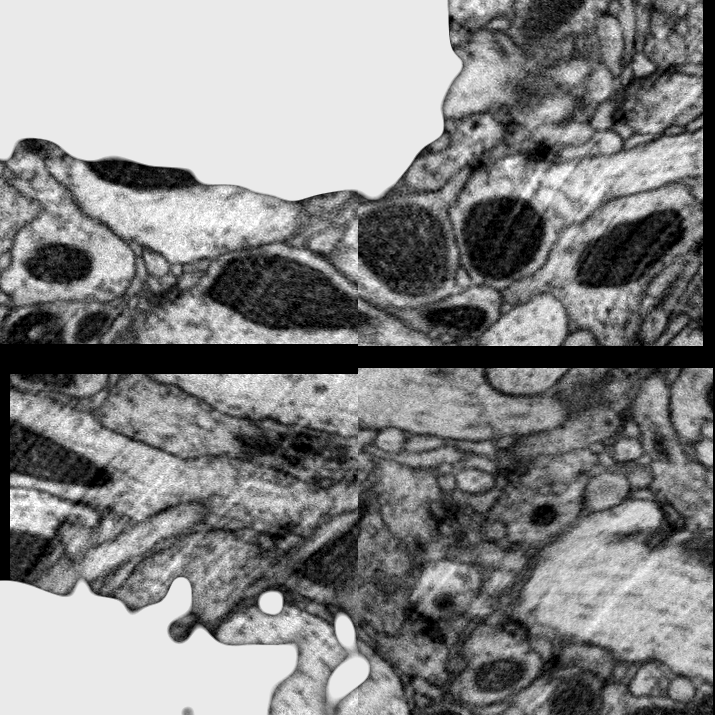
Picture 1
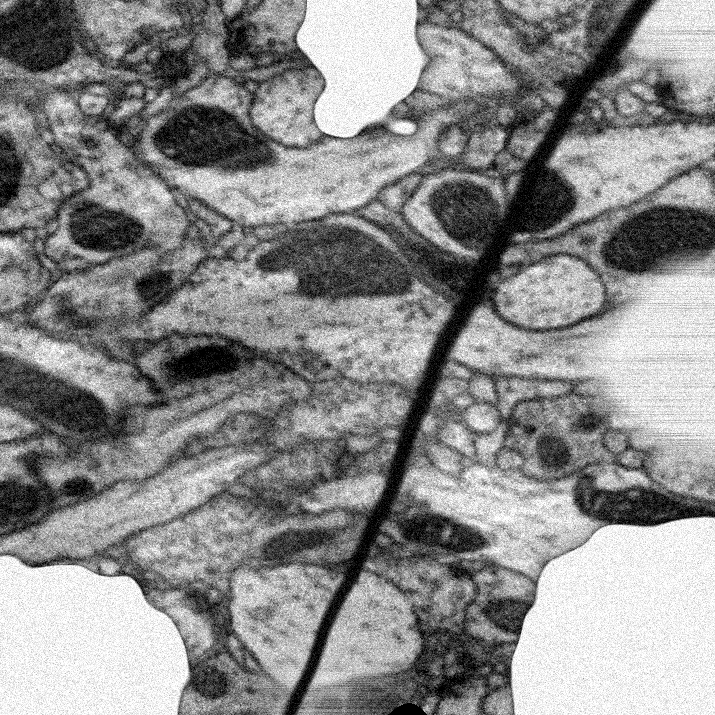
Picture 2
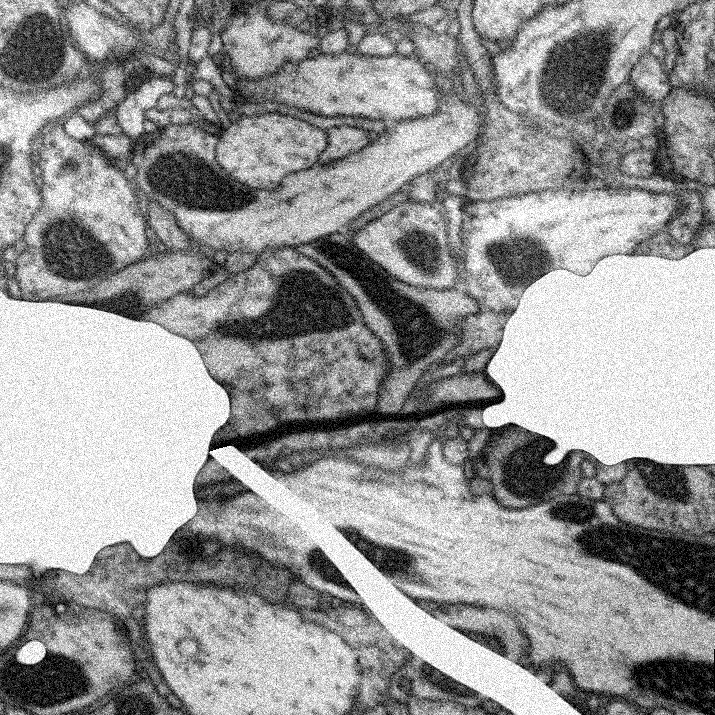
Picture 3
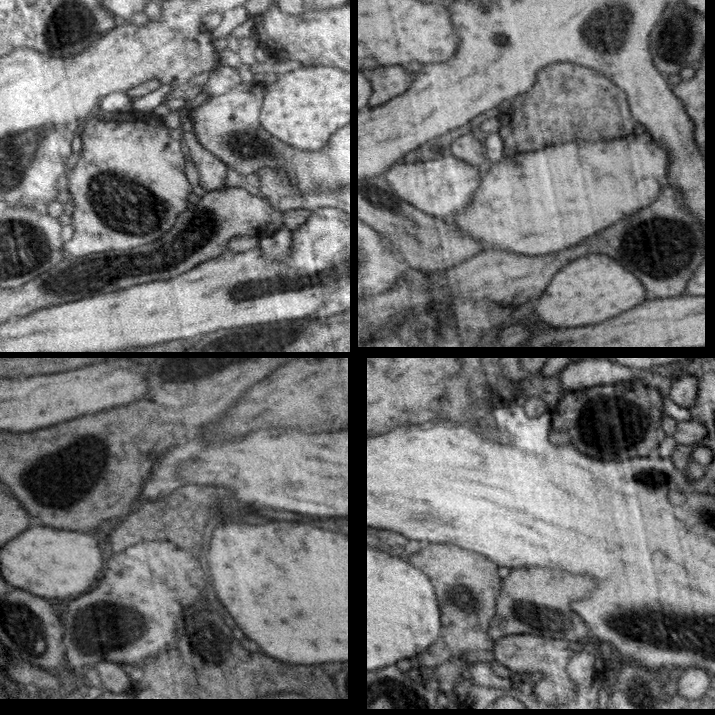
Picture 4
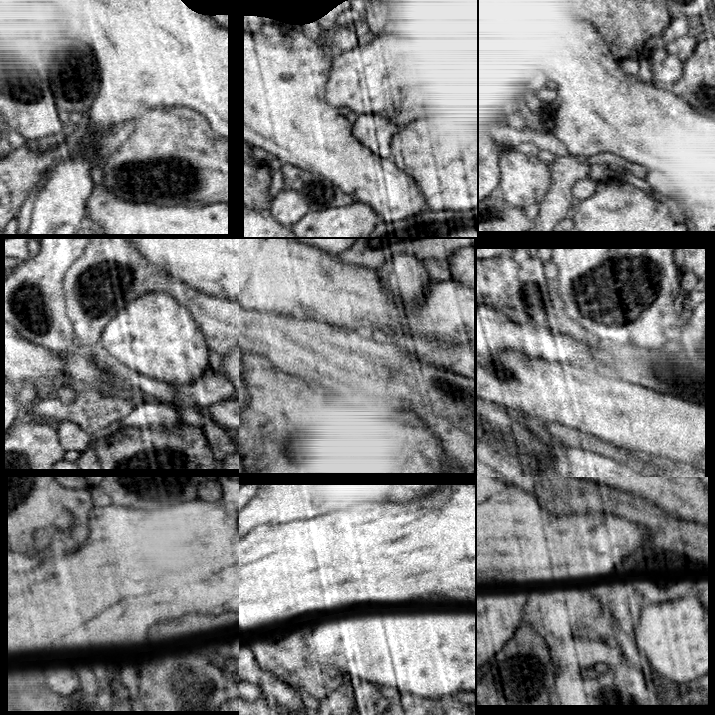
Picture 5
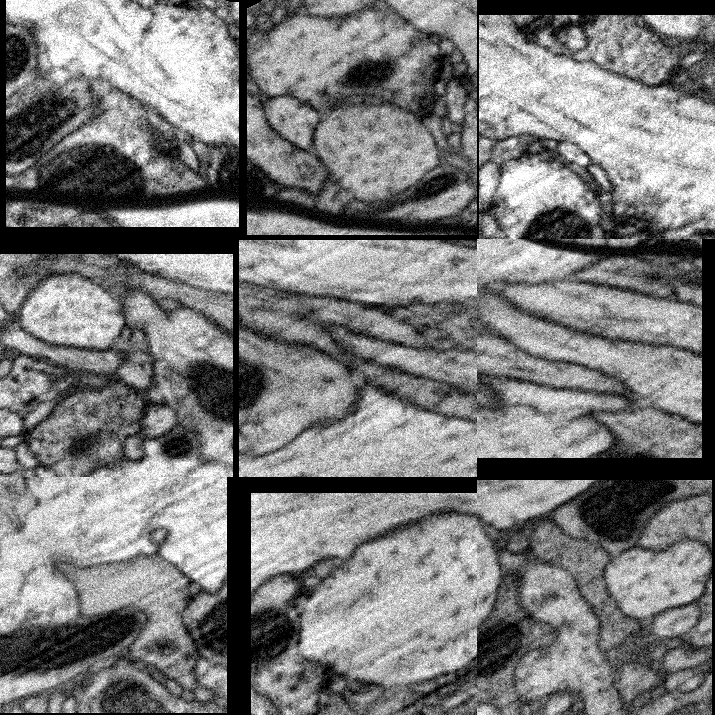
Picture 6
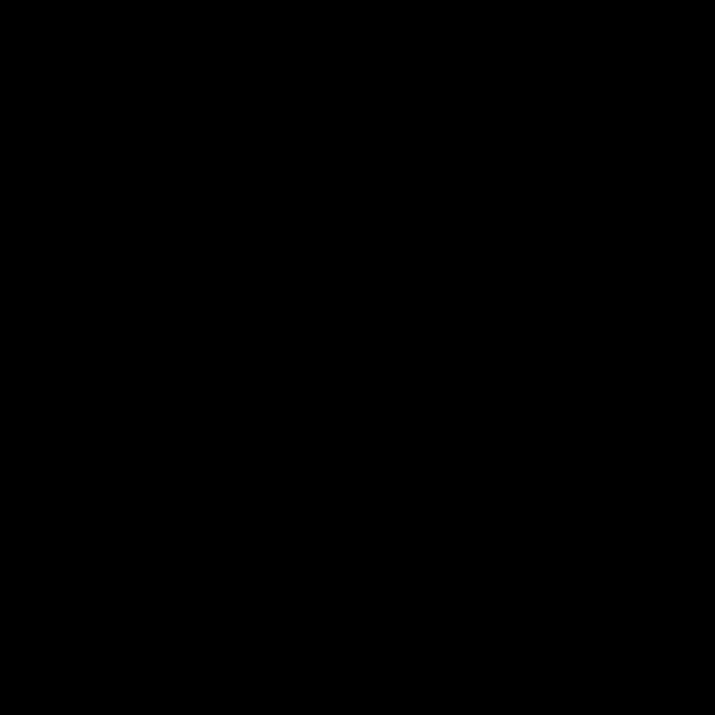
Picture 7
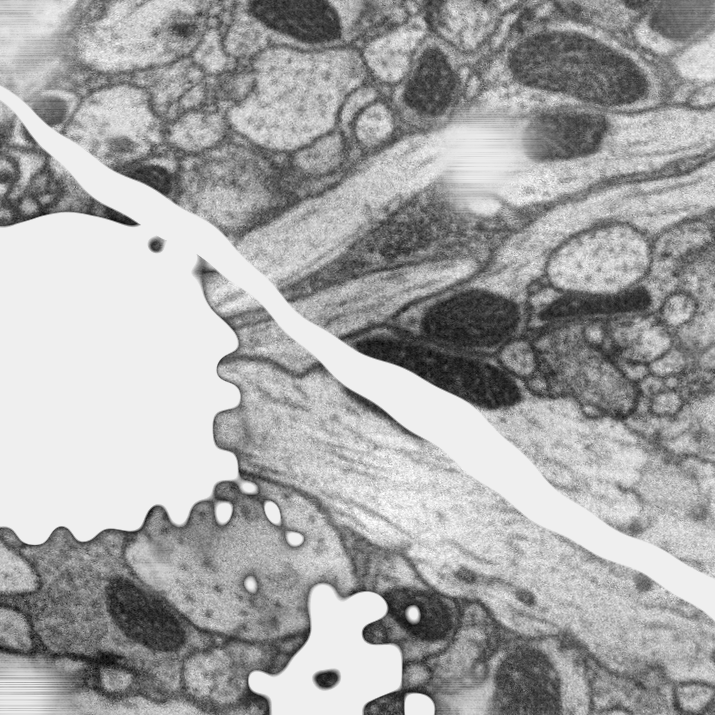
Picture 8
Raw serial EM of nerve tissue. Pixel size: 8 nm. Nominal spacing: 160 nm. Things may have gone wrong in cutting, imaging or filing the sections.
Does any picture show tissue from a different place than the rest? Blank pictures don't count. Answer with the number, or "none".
none

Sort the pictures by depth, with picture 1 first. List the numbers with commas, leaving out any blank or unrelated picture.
1, 2, 3, 4, 5, 6, 8

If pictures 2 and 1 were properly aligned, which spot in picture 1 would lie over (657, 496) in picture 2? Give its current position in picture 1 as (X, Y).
(649, 524)

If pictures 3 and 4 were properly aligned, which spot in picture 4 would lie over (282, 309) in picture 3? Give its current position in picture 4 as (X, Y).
(334, 264)

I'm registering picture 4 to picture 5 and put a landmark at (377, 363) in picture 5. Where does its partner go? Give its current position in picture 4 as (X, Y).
(365, 297)

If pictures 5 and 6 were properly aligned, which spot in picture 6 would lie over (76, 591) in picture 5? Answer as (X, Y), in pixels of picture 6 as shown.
(11, 562)

